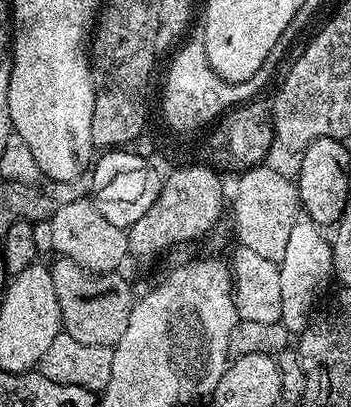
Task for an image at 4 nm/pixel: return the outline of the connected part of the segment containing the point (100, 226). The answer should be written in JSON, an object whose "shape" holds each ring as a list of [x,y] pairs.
{"shape":[[[89,199],[65,204],[48,220],[48,227],[53,232],[53,252],[59,257],[67,257],[90,273],[113,273],[121,270],[122,260],[130,257],[130,244],[126,238],[127,230],[108,223],[100,211],[96,211]]]}

